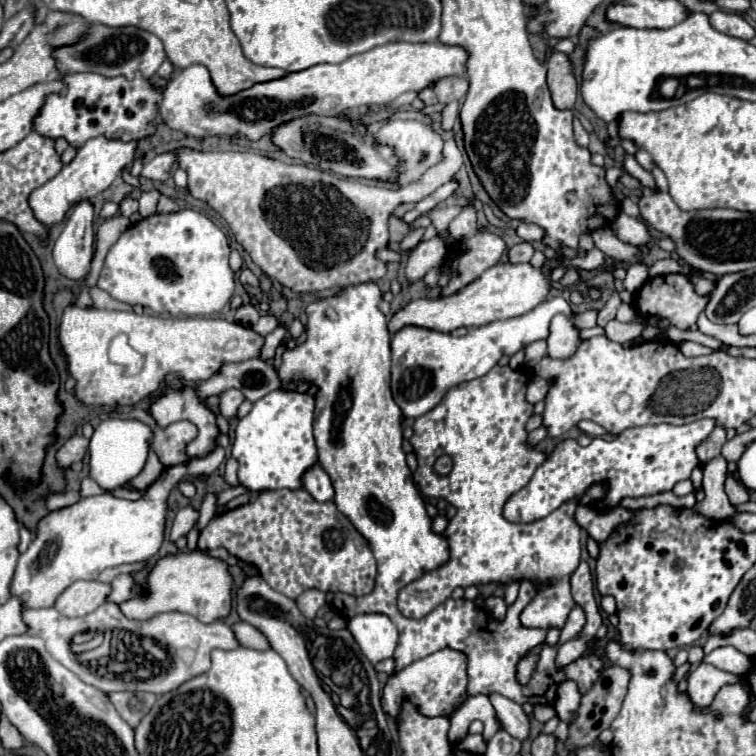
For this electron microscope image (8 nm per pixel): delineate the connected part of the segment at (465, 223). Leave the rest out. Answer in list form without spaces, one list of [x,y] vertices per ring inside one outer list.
[[[469,201],[463,205],[461,213],[449,224],[449,234],[456,239],[464,240],[475,233],[477,233],[477,209]]]

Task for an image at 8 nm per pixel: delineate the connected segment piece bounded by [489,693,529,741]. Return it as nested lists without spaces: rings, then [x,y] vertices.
[[[491,693],[489,701],[495,709],[497,721],[501,723],[501,727],[515,739],[523,741],[529,735],[529,719],[525,715],[525,711],[521,709],[521,705],[517,705],[515,701],[499,695],[499,693]]]

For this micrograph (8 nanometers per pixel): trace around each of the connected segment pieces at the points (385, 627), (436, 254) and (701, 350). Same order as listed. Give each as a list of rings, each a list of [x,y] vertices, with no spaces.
[[[363,613],[349,619],[347,629],[355,637],[363,655],[375,665],[393,657],[397,645],[397,627],[383,613]]]
[[[433,237],[429,241],[423,241],[417,245],[413,255],[409,257],[409,265],[405,267],[405,277],[409,283],[415,283],[423,279],[423,275],[433,269],[441,267],[447,255],[447,247],[439,237]]]
[[[684,341],[680,344],[681,352],[687,357],[694,357],[699,355],[706,355],[714,352],[714,350],[705,347],[701,344],[692,342],[692,341]]]

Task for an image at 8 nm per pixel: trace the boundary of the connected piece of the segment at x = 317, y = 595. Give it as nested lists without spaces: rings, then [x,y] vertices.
[[[309,589],[305,593],[301,593],[297,599],[295,599],[299,611],[307,617],[307,619],[315,619],[315,613],[319,611],[319,607],[325,605],[325,593],[323,591],[317,591],[317,589]]]

